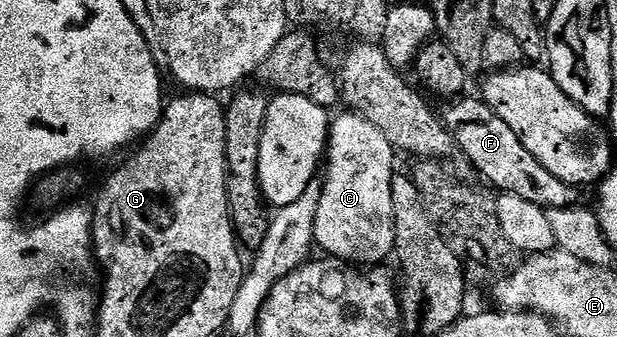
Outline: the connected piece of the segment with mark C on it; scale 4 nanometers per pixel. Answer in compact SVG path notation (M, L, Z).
M351 109L345 112L337 119L335 116L328 128L322 197L314 217L315 246L319 250L321 247L325 256L342 259L345 263L378 265L396 249L392 177L398 171L398 152L374 121Z

